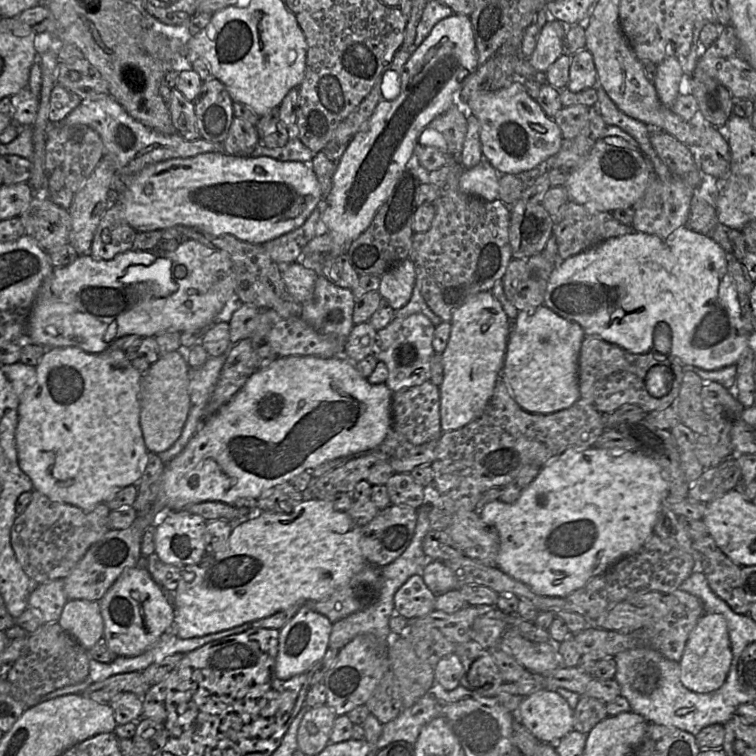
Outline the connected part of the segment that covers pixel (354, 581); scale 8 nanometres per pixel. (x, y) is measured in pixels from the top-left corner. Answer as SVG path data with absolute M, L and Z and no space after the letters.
M367 564L329 598L321 601L307 601L305 604L335 623L375 604L379 599L381 588L381 567Z

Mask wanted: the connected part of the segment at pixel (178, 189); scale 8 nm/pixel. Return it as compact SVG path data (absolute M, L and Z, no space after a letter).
M206 152L189 158L173 158L150 164L129 179L129 182L118 200L122 207L123 218L137 232L163 230L182 225L200 229L212 236L230 234L236 238L252 244L263 244L299 228L310 216L311 212L323 204L323 196L319 181L308 163L298 161L279 161L267 156L232 156L224 152Z

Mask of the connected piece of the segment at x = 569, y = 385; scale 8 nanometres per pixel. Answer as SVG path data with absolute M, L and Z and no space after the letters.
M545 305L519 311L508 338L502 377L522 409L551 414L580 399L579 356L585 336L578 323L560 317Z

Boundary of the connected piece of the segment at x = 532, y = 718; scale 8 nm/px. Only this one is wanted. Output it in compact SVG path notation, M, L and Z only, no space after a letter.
M543 689L524 697L514 713L540 743L555 744L574 730L574 710L555 691Z

